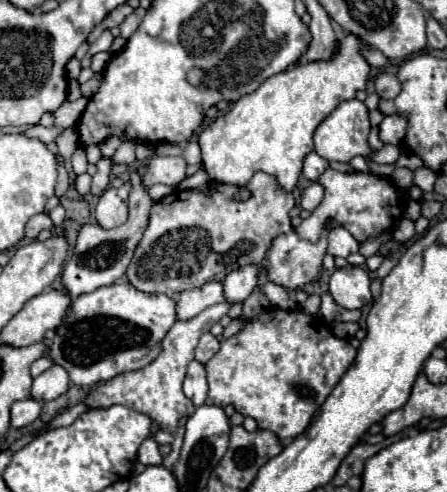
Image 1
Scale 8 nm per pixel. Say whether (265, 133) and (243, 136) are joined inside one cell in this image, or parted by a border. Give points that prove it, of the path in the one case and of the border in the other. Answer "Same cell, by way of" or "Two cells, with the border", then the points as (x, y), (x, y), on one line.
Same cell, by way of (254, 135)

